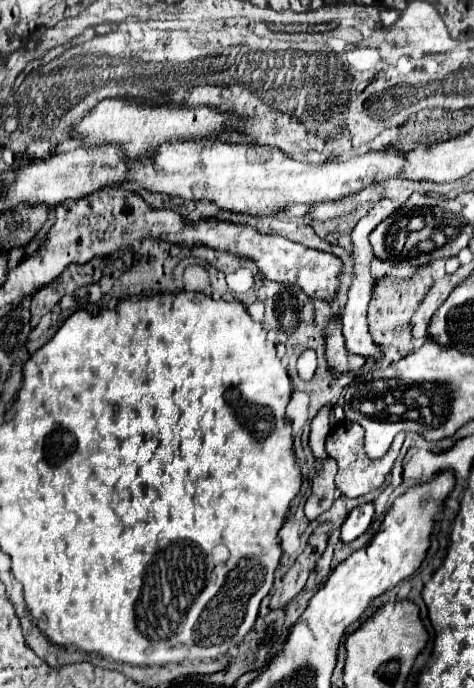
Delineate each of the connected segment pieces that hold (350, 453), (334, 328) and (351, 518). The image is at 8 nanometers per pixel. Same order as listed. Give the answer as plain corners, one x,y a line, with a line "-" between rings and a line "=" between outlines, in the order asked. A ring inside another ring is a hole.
343,420
343,424
335,426
331,430
331,434
327,436
325,448
327,448
327,454
337,462
337,476
335,476
337,490
341,490
341,494
345,494
347,498
359,498
363,494
369,494
369,492
381,488
381,484
389,476
389,472
391,472
391,468
393,468
393,464
395,464
395,460
399,456
403,440
405,440
405,434
399,432
393,446
391,446
391,450
383,458
373,460
363,450
363,428
361,428
359,422
=
331,318
326,330
323,330
323,334
325,334
325,344
327,344
325,356
327,356
327,364
329,364
329,370
333,372
333,376
341,376
345,372
355,372
365,364
363,356
356,356
346,350
341,318
=
371,502
359,504
357,508
353,508
341,526
341,542
345,542
345,544
353,542
357,536
361,536
369,528
371,520
373,520
373,504

